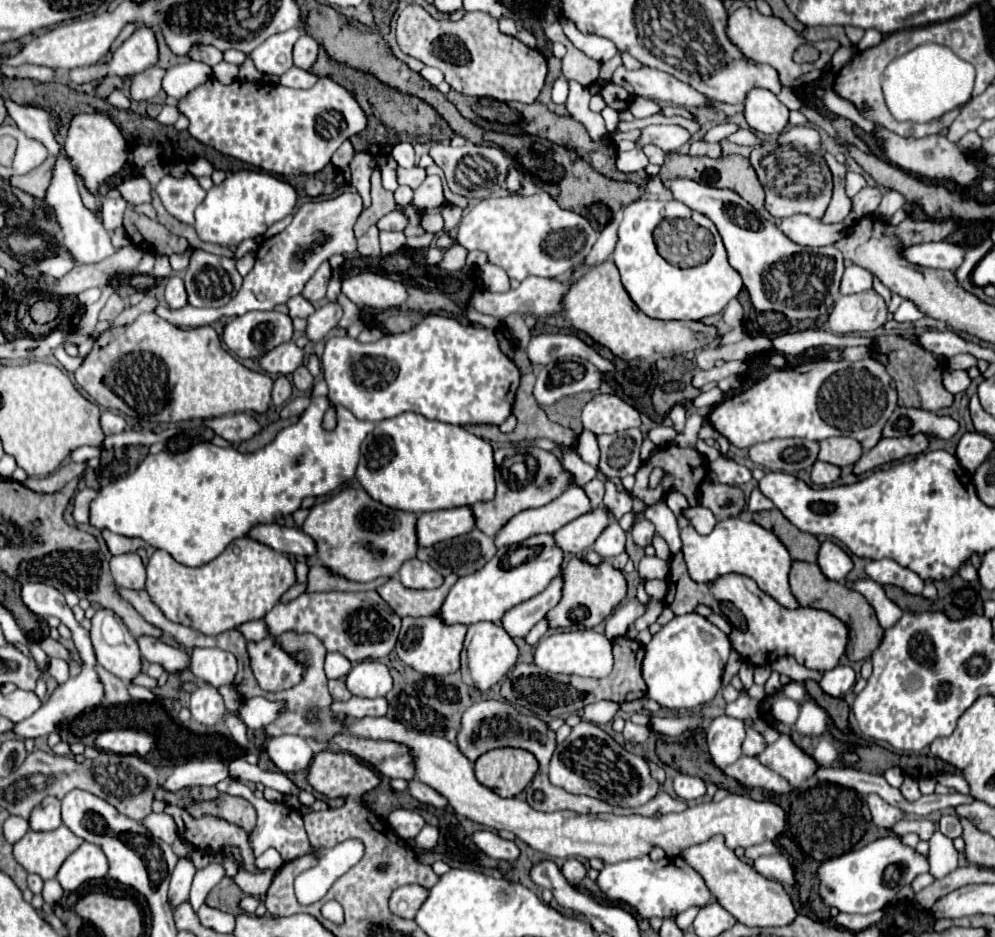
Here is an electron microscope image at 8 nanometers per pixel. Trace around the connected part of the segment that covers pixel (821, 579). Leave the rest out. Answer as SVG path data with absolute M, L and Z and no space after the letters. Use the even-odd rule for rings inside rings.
M794 562L792 564L790 588L792 588L792 594L796 596L800 606L826 610L826 612L834 614L836 618L840 618L842 622L848 622L848 630L850 630L850 640L848 640L848 646L846 646L848 660L852 660L852 658L854 658L854 662L856 660L866 660L878 648L884 630L880 628L880 624L876 620L874 608L866 602L866 598L860 592L856 592L856 590L852 590L852 588L840 584L840 582L828 580L820 572L818 564L808 564L808 562ZM852 650L854 650L854 656L852 656Z

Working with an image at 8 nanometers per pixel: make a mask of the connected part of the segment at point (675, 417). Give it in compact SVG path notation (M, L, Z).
M678 404L678 406L674 406L670 412L668 412L668 418L674 422L674 428L678 430L678 432L682 432L684 430L684 422L686 422L686 406L684 404Z

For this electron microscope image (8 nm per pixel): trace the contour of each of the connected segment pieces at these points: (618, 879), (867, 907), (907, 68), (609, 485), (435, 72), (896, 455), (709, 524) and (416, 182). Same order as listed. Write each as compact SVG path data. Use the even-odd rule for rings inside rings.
M644 856L636 860L624 860L618 864L606 864L600 870L596 884L610 900L630 904L642 918L674 918L690 906L706 906L712 900L712 894L700 874L692 870L692 866L688 866L680 856L662 858L658 862L652 862L648 856Z
M886 836L856 852L824 862L818 870L820 896L828 906L836 906L840 912L868 914L886 908L904 886L924 872L928 872L926 856L916 852L916 848L906 846L900 836Z
M922 44L896 58L886 68L884 98L892 116L900 122L930 122L944 112L970 100L974 86L974 66L958 58L948 46Z
M604 480L606 494L604 494L604 506L612 512L614 518L622 518L622 514L632 510L632 494L620 492L612 480Z
M424 66L424 68L420 70L420 76L426 78L432 86L438 86L438 84L444 80L444 74L442 74L438 68L430 68L430 66Z
M914 434L914 436L904 436L904 438L882 438L872 450L862 454L862 458L854 466L854 474L868 472L880 464L900 460L904 456L920 454L928 448L930 438L926 434Z
M688 506L686 510L682 510L682 516L688 518L688 522L696 528L698 534L710 534L718 522L716 516L702 506Z
M414 166L410 170L398 167L396 174L398 174L398 184L406 184L410 188L418 188L426 178L426 170L420 168L420 166Z

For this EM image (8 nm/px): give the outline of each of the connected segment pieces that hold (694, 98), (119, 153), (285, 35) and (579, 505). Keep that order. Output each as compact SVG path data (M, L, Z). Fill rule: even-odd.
M618 66L611 82L626 88L632 96L642 96L650 100L664 100L680 106L694 106L694 108L714 108L710 98L694 90L692 86L676 80L674 76L654 70L654 68L640 68L640 70L626 70Z
M100 112L76 114L70 122L70 130L64 146L72 158L76 172L84 176L84 182L90 192L98 192L98 186L104 184L116 172L120 172L128 160L128 146L122 132L106 114Z
M298 28L270 36L256 50L252 50L250 58L254 60L254 66L262 74L282 76L284 72L288 72L292 68L292 46L298 40L298 36L300 36Z
M572 486L560 498L548 502L548 506L540 506L536 510L522 510L516 518L510 518L496 534L494 542L498 548L520 544L524 538L542 532L556 532L560 526L572 522L580 514L590 512L590 500L580 486Z

